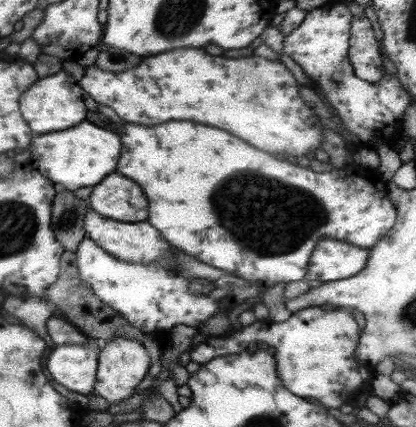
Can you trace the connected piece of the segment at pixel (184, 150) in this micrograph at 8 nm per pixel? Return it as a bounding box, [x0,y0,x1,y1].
[117,122,397,290]

